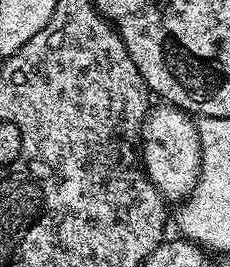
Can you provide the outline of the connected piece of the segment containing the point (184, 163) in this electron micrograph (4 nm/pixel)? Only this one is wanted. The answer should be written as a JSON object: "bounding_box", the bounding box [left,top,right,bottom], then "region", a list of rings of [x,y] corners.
{"bounding_box":[140,106,202,202],"region":[[[173,106],[158,107],[146,117],[146,127],[142,129],[140,159],[150,181],[157,186],[163,197],[167,201],[178,202],[189,196],[198,181],[202,165],[200,134],[195,119],[189,113]]]}

